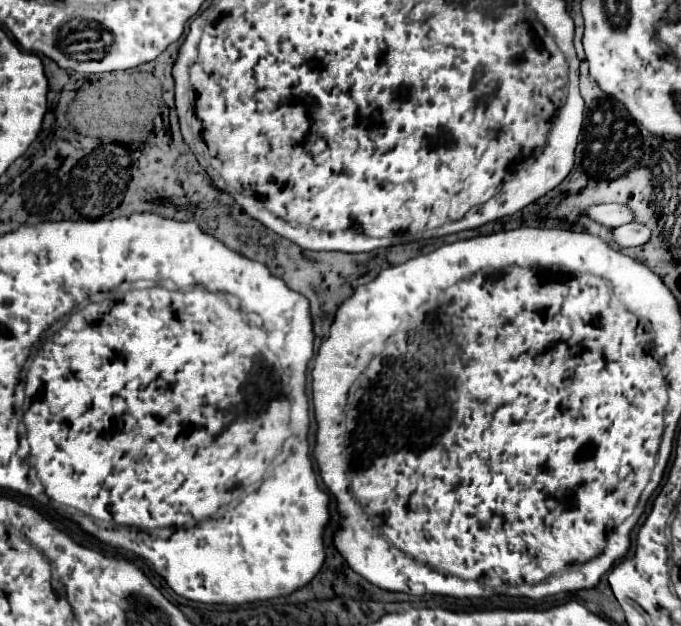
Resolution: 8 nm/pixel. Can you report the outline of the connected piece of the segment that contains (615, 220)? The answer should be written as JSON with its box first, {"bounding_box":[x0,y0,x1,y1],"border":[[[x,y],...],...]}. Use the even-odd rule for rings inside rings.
{"bounding_box":[582,205,634,227],"border":[[[592,205],[588,209],[582,211],[582,215],[588,215],[592,221],[600,223],[600,225],[606,225],[606,227],[620,227],[624,223],[630,223],[634,221],[634,215],[628,207],[622,207],[622,205]]]}

